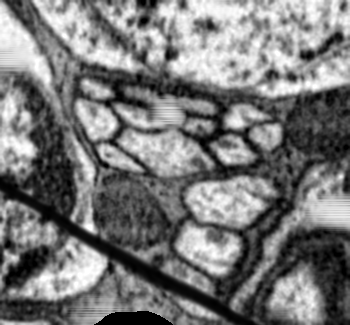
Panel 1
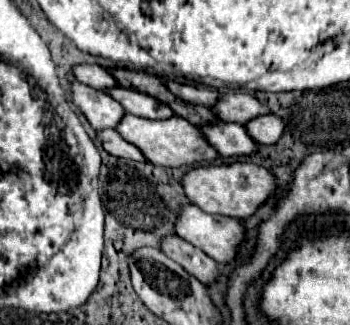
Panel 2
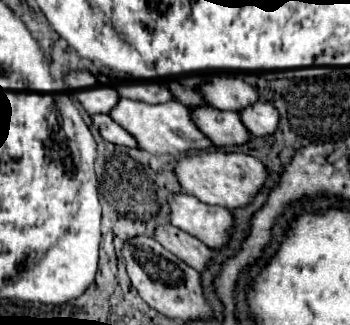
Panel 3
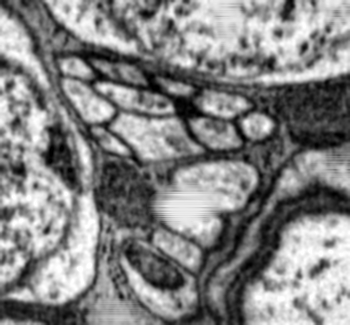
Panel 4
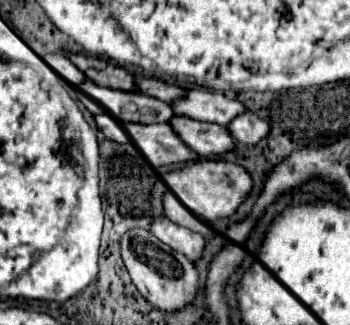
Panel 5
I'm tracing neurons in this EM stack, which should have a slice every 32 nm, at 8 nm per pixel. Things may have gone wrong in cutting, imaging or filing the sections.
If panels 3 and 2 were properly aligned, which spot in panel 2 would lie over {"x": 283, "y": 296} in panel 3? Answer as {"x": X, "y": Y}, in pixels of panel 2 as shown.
{"x": 284, "y": 302}

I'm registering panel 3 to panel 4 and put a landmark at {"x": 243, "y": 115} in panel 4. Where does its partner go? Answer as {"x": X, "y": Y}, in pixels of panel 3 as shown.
{"x": 242, "y": 104}

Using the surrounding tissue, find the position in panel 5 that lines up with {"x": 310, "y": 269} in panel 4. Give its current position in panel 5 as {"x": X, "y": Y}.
{"x": 304, "y": 276}

